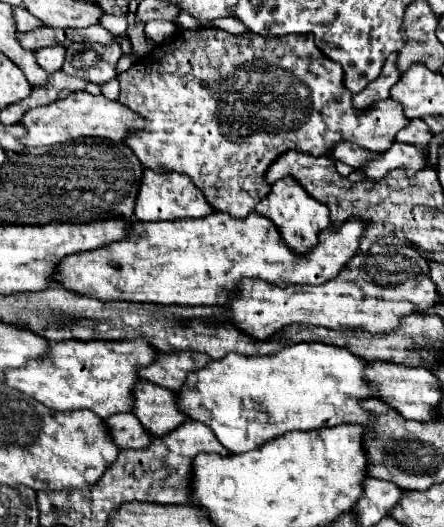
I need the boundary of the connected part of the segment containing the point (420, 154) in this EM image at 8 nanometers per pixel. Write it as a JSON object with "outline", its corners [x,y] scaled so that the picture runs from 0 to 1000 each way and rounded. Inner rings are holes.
{"outline":[[[890,269],[872,288],[863,288],[849,304],[840,304],[840,311],[809,319],[809,326],[818,334],[831,334],[836,342],[858,342],[890,319],[912,319],[917,330],[930,334],[935,326],[953,323],[957,315],[962,315],[962,300],[948,281]]]}

